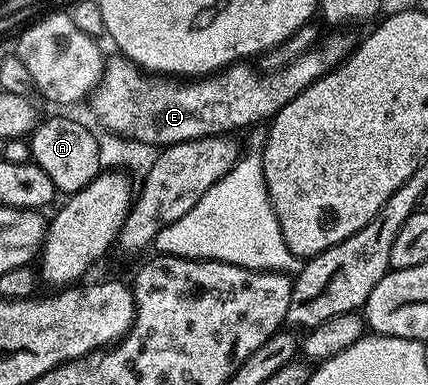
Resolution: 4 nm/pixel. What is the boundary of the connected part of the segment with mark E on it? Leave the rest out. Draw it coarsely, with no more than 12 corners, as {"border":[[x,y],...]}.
{"border":[[331,32],[262,78],[180,80],[108,57],[90,95],[108,134],[156,148],[275,117],[353,49]]}

